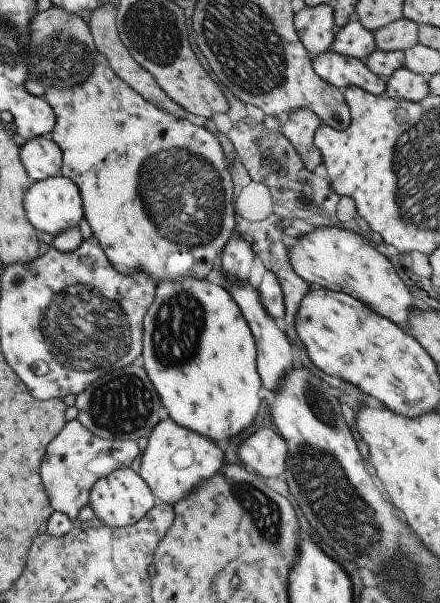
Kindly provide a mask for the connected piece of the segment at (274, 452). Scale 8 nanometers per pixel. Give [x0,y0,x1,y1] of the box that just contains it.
[235,427,287,477]

